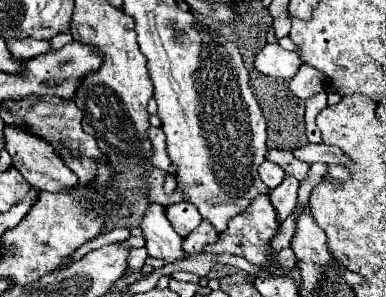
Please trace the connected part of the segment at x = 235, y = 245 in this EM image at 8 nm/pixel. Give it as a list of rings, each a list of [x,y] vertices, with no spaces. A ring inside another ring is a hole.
[[[263,195],[263,197],[257,197],[257,201],[253,205],[249,205],[245,209],[245,213],[241,213],[239,217],[233,217],[229,221],[229,227],[225,229],[225,233],[219,235],[219,241],[215,245],[209,245],[205,251],[241,255],[241,257],[245,257],[249,263],[253,263],[257,267],[267,267],[267,273],[271,273],[271,275],[281,275],[281,273],[291,275],[289,269],[271,265],[273,257],[277,255],[277,251],[271,249],[271,239],[279,233],[279,229],[281,229],[281,223],[279,223],[279,217],[277,217],[277,209],[273,207],[269,195]]]

